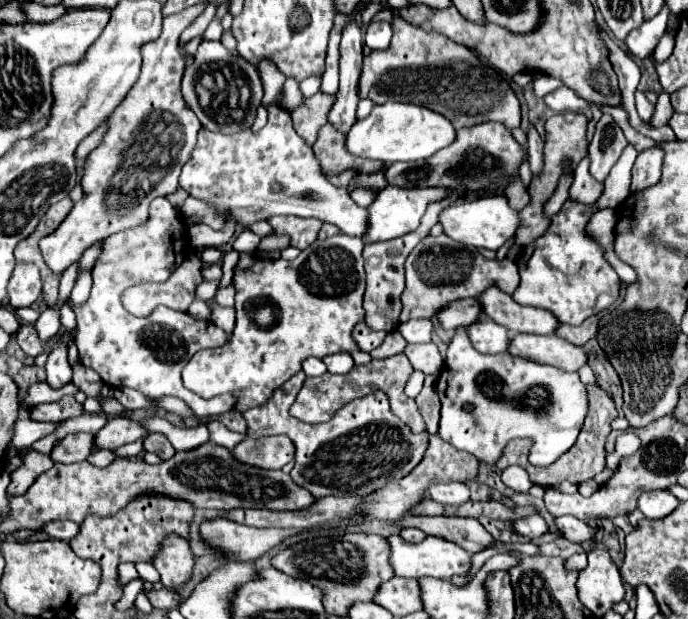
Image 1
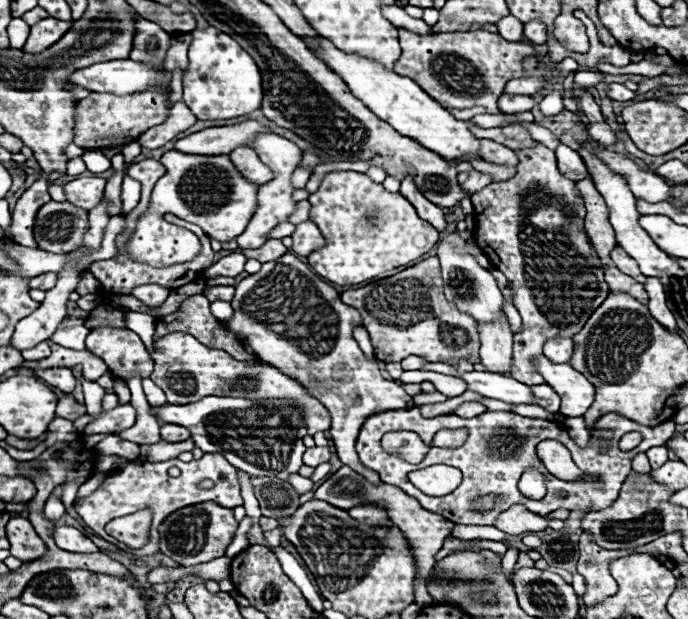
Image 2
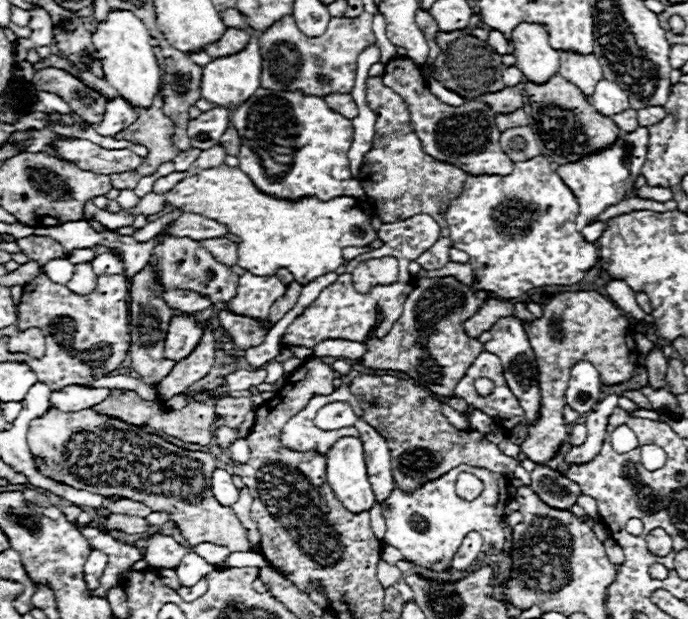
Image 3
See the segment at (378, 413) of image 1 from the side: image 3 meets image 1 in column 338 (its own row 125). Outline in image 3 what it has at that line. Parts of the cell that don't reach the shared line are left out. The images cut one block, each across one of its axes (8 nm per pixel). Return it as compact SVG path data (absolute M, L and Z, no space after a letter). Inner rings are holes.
M396 58L386 64L386 74L382 76L384 84L392 88L396 94L402 96L402 100L408 106L410 112L410 124L416 136L420 138L424 152L436 160L454 164L456 168L464 170L472 176L482 174L498 174L506 176L512 172L514 162L508 160L508 156L500 148L500 130L494 124L496 114L492 108L484 102L466 102L462 106L448 106L442 104L432 92L428 90L428 84L420 72L420 68L408 60L408 58ZM490 128L490 134L488 134Z

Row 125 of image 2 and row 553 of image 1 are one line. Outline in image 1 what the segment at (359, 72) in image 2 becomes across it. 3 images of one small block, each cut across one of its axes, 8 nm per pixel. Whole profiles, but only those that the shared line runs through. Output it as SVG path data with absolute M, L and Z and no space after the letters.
M398 534L386 538L390 544L390 566L394 568L396 576L406 576L406 578L420 578L420 576L434 576L434 578L446 578L450 580L454 574L466 574L470 568L470 554L460 548L454 542L448 542L444 538L428 536L420 544L410 544L402 540Z

